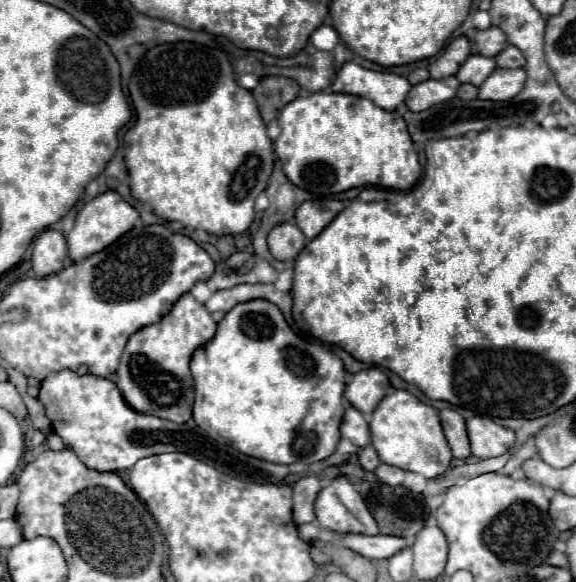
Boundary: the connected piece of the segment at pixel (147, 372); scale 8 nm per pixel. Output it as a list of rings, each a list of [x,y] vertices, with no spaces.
[[[184,293],[170,309],[168,315],[164,315],[158,323],[142,327],[138,333],[134,333],[130,337],[130,341],[126,343],[126,349],[122,353],[120,359],[120,367],[114,375],[116,387],[120,389],[122,397],[126,399],[126,403],[146,415],[154,415],[160,419],[168,419],[174,423],[186,423],[192,417],[192,401],[194,401],[194,383],[192,383],[192,375],[190,375],[190,357],[192,353],[206,345],[216,333],[216,323],[212,321],[210,313],[206,313],[204,305],[198,303],[190,293]]]

